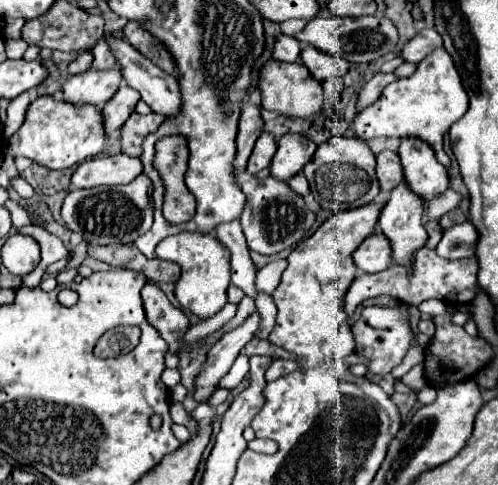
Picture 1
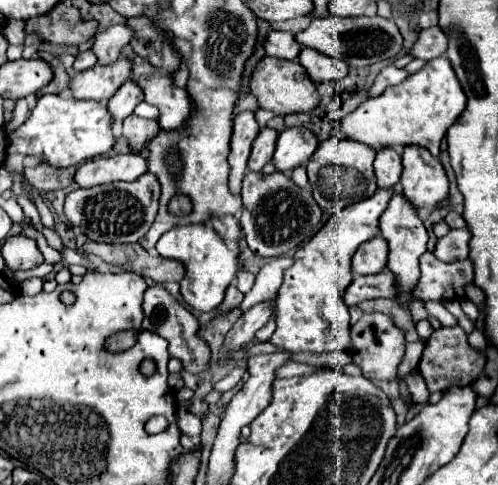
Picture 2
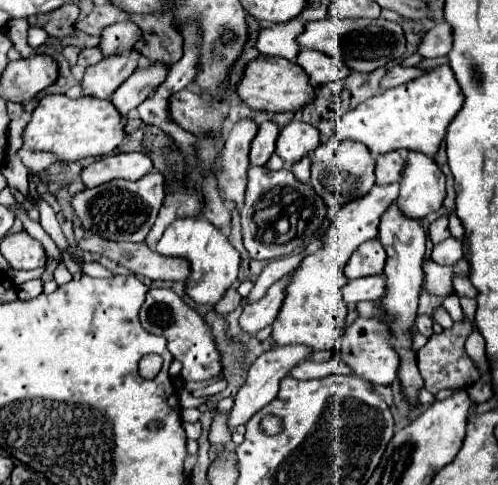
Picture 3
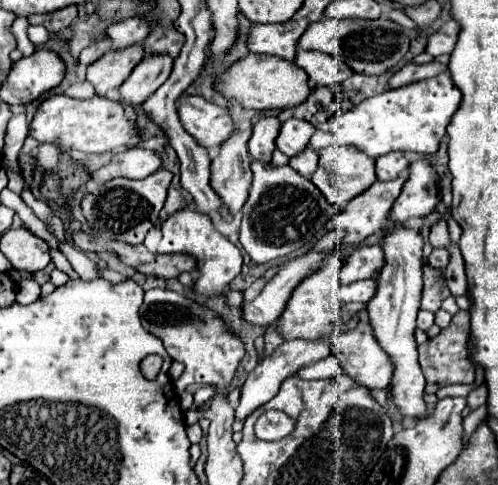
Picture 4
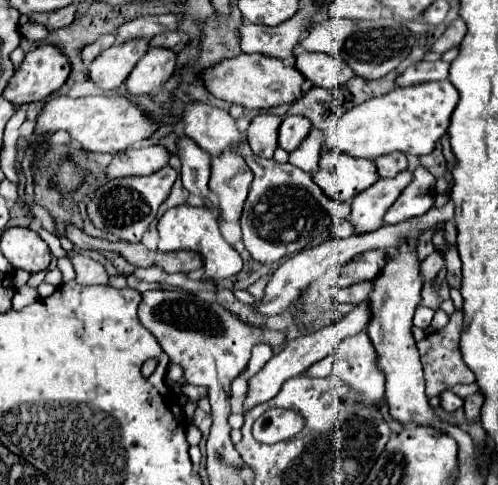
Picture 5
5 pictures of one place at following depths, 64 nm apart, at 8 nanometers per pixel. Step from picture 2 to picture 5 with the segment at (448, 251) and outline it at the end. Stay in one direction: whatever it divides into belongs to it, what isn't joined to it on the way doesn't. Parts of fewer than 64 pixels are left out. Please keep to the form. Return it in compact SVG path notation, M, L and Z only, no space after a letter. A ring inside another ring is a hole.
M436 250L436 252L430 254L420 266L422 266L422 268L420 268L420 270L422 270L422 278L424 278L424 280L430 280L430 278L436 276L438 270L444 268L444 256Z

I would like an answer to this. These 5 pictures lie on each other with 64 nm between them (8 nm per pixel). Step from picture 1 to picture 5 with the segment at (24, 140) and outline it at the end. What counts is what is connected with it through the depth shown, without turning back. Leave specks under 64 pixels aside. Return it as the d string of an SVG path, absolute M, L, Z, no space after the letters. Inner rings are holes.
M104 94L90 98L70 98L70 96L54 96L50 98L38 114L36 134L54 134L58 130L66 130L74 142L80 144L86 152L122 152L132 144L140 144L146 140L158 126L148 120L148 116L132 104L128 98L108 98Z

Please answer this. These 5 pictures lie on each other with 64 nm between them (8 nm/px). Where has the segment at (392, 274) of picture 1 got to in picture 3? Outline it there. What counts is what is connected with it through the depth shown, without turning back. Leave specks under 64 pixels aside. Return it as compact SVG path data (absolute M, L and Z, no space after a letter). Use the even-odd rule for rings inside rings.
M464 258L454 266L440 266L434 260L424 260L424 290L432 296L450 296L454 294L452 280L454 276L468 276L468 260ZM366 276L350 280L344 286L344 302L356 304L360 300L378 300L386 292L386 280L384 276Z

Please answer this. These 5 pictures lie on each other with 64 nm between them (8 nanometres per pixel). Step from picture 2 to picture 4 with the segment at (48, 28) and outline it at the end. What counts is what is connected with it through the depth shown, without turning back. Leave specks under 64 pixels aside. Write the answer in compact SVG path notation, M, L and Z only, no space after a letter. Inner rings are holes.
M68 6L56 12L50 12L48 16L28 16L28 20L30 24L42 24L50 34L58 34L60 30L68 28L76 16L78 16L76 6Z

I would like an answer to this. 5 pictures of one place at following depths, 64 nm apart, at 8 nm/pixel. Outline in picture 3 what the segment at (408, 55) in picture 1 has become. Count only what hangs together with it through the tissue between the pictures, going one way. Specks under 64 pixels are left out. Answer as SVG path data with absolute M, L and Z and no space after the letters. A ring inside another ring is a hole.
M436 24L434 28L430 28L420 46L418 46L418 54L422 58L440 58L440 56L446 56L452 48L452 34L450 34L452 28L448 28L448 24Z

